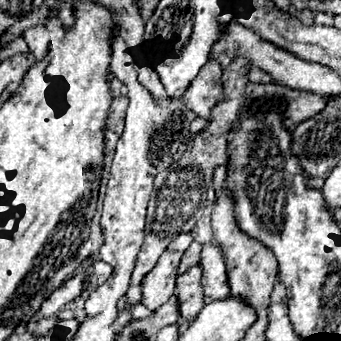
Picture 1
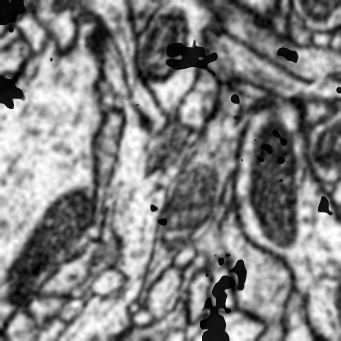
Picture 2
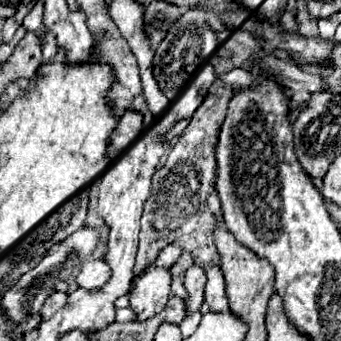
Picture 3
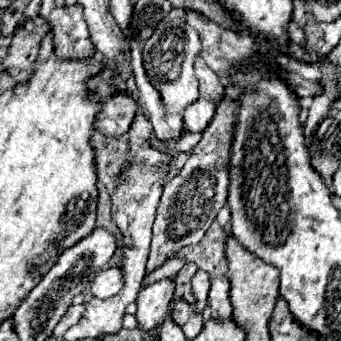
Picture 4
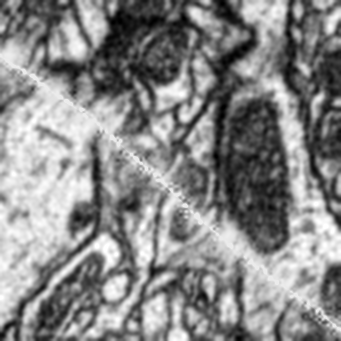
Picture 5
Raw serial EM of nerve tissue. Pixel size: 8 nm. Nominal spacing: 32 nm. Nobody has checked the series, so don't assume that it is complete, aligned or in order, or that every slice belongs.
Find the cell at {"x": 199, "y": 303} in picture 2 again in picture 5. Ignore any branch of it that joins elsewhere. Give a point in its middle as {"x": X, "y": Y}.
{"x": 209, "y": 284}

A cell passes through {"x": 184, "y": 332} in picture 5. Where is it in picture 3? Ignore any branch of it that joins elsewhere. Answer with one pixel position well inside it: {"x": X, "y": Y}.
{"x": 169, "y": 335}

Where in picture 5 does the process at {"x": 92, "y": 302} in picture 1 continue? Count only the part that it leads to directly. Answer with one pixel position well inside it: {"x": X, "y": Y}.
{"x": 115, "y": 289}

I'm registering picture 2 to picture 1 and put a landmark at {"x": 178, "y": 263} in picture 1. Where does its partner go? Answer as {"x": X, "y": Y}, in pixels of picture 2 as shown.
{"x": 184, "y": 273}

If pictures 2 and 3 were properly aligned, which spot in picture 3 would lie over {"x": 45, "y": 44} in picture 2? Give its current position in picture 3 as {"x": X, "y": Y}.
{"x": 56, "y": 47}

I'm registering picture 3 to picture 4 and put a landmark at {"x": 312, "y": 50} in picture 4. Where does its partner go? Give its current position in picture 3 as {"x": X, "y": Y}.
{"x": 308, "y": 44}

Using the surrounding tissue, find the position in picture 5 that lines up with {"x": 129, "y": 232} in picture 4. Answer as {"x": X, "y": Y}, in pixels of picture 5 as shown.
{"x": 131, "y": 241}

